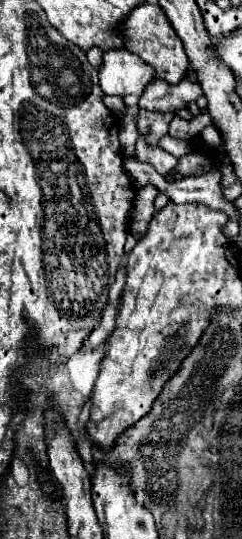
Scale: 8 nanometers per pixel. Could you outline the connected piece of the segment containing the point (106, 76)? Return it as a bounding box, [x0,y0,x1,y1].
[99,48,155,96]

